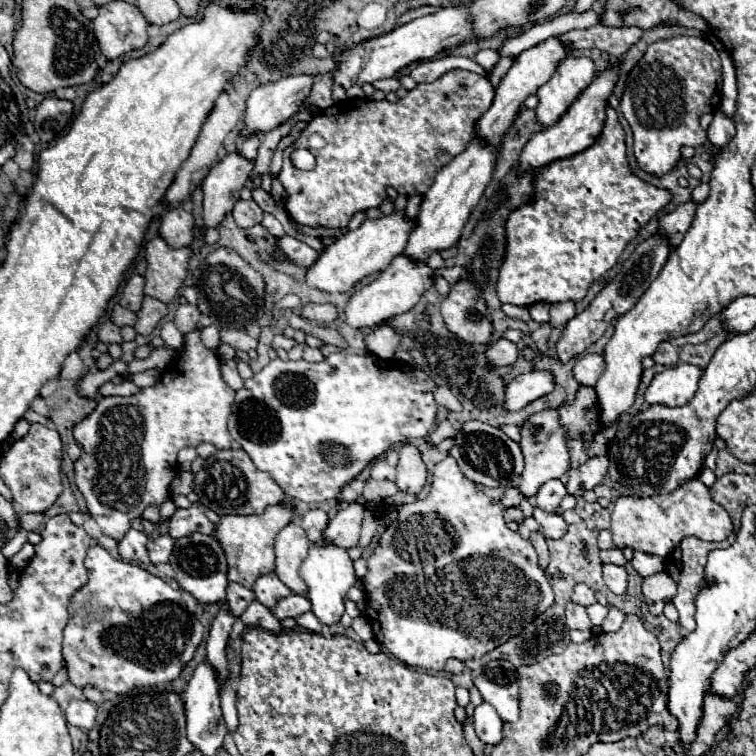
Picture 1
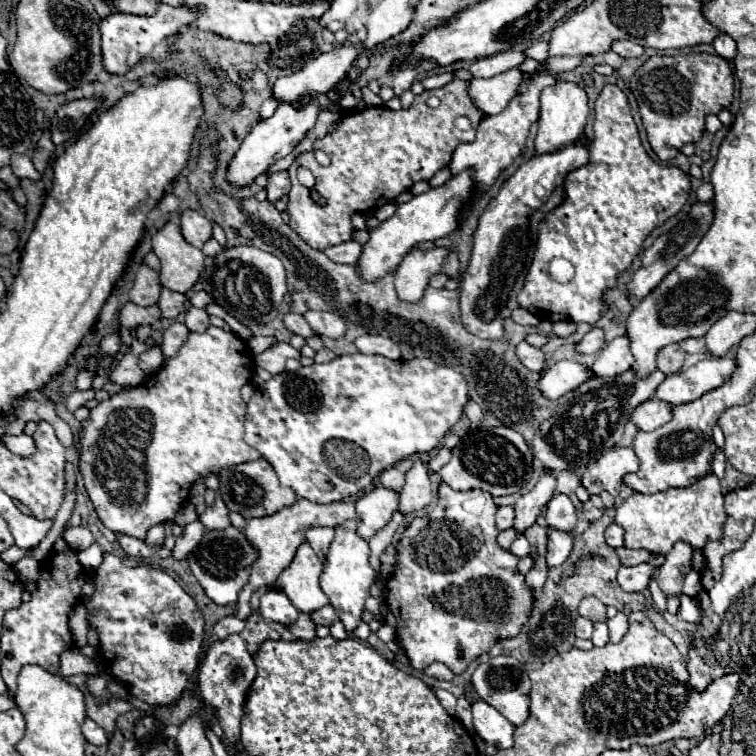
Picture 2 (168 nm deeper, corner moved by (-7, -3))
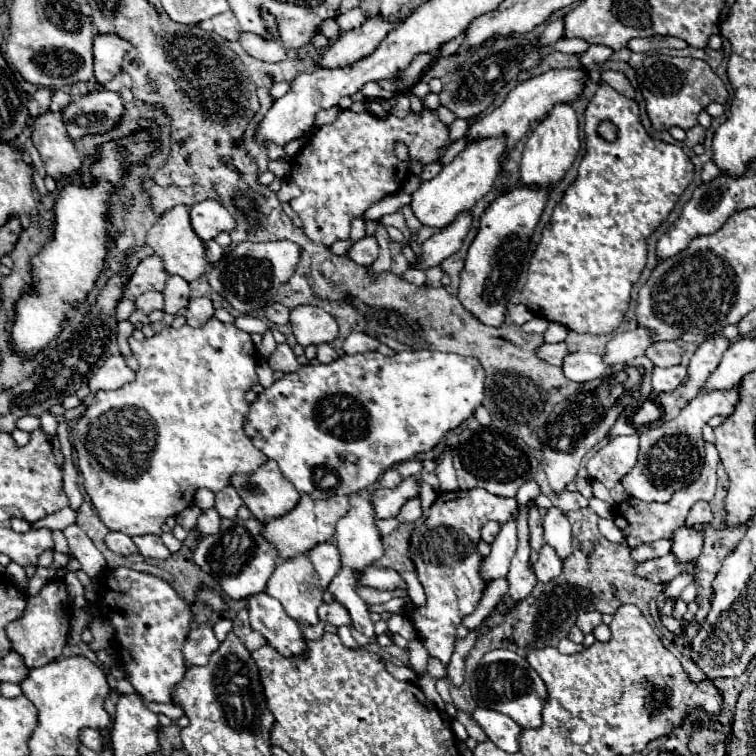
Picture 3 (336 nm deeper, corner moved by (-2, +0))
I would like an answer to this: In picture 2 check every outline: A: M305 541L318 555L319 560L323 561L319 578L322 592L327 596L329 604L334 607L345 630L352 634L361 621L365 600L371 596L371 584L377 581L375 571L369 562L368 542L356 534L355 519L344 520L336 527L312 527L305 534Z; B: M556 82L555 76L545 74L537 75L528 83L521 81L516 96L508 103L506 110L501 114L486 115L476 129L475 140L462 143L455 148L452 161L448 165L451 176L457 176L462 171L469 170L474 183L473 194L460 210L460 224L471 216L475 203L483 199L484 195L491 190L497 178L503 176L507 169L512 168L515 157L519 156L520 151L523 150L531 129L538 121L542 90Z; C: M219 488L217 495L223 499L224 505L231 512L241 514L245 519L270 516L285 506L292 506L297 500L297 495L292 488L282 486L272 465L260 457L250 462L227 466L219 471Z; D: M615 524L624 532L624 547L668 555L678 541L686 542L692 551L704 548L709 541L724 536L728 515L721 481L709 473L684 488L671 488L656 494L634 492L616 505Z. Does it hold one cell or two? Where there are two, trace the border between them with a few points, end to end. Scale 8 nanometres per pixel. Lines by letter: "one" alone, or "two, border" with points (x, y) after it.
A: two, border (335, 527), (333, 538), (323, 560)
B: one
C: one
D: one

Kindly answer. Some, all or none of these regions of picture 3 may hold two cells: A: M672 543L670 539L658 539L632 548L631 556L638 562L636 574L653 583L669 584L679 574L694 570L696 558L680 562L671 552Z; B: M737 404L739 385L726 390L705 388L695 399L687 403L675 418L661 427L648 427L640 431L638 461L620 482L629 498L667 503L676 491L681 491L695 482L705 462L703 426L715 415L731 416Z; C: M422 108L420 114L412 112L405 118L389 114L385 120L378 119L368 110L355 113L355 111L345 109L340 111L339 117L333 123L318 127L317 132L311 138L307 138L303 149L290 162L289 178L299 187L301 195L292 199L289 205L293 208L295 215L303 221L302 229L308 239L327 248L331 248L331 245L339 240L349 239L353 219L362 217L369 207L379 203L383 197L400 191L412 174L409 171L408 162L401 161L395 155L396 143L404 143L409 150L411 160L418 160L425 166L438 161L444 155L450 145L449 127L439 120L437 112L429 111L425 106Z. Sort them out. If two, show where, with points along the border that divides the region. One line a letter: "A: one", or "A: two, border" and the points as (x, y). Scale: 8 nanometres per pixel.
A: two, border (670, 552), (654, 558), (638, 563)
B: one
C: one

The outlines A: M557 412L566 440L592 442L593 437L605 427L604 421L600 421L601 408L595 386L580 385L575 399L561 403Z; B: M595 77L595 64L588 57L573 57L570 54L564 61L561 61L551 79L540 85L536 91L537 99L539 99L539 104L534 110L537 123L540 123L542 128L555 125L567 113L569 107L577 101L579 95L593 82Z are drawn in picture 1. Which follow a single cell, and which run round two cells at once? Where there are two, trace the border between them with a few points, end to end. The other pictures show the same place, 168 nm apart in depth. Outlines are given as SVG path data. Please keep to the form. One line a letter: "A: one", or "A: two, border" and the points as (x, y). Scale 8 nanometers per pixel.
A: one
B: one

